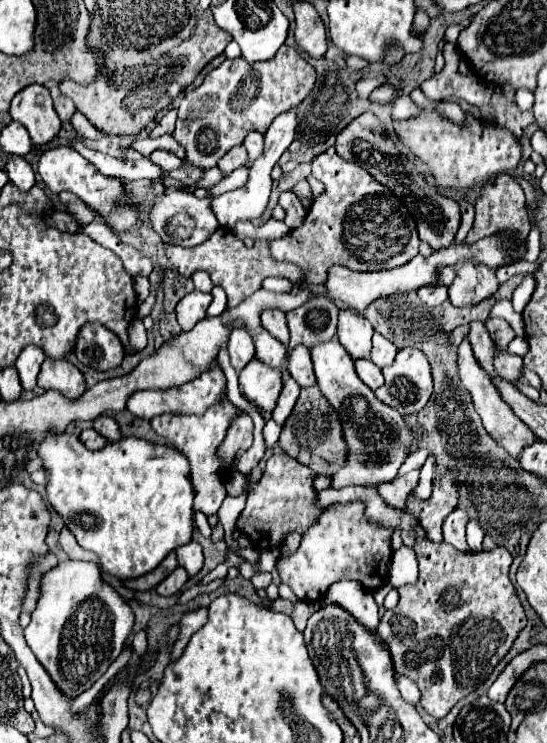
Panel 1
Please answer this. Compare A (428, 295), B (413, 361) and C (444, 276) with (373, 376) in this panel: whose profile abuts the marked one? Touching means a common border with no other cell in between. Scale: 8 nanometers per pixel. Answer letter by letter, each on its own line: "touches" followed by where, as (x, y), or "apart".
A: apart
B: touches (384, 380)
C: apart

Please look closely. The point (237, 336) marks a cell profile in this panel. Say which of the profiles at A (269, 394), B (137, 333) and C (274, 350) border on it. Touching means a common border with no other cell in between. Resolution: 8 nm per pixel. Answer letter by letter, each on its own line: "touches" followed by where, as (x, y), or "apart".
A: touches (247, 364)
B: apart
C: touches (254, 345)

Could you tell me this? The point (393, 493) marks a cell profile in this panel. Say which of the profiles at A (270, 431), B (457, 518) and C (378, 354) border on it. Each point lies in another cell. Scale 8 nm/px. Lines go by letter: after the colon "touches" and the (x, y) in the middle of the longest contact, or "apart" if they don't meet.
A: apart
B: apart
C: apart

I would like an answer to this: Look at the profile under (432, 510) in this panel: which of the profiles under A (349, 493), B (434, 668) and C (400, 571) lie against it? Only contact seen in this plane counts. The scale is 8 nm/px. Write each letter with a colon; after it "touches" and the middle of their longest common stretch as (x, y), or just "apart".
A: touches (418, 522)
B: touches (432, 541)
C: apart

